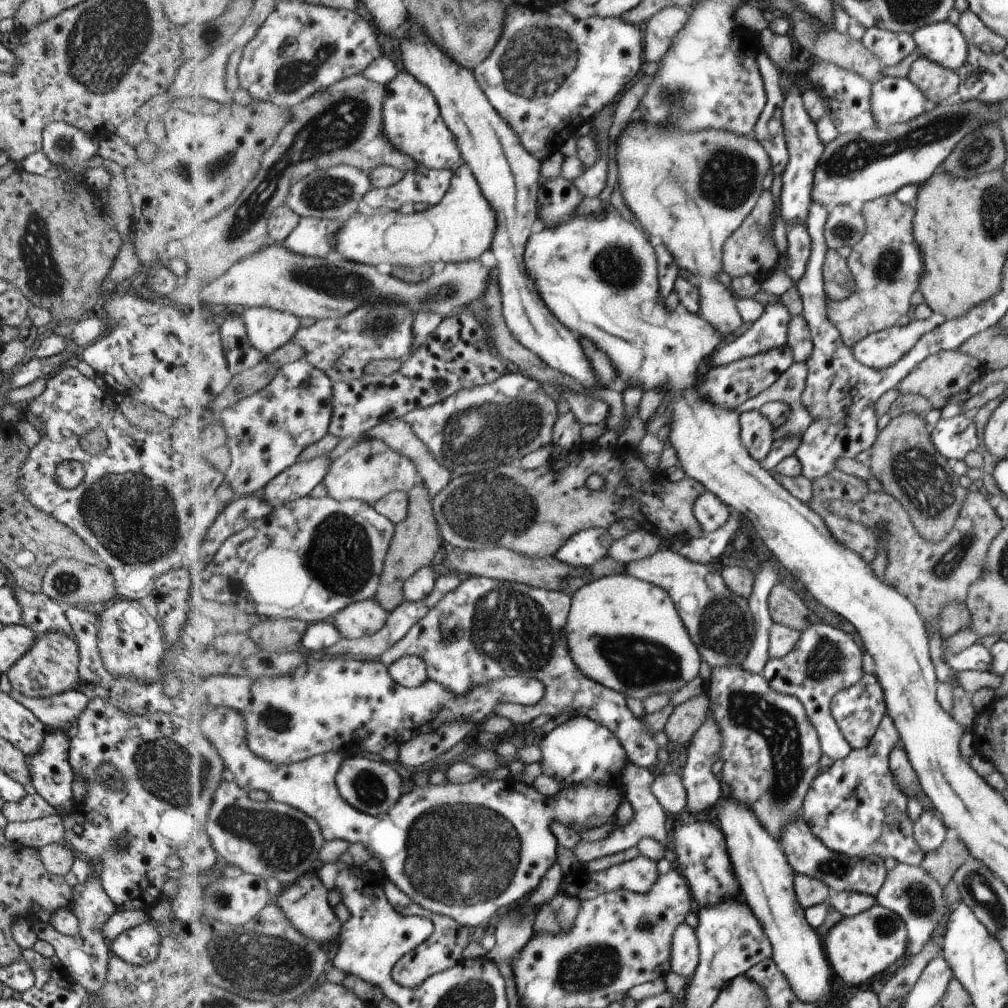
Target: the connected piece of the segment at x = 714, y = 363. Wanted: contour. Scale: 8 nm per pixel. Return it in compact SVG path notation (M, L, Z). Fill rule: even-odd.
M782 303L765 304L765 306L766 311L750 329L721 346L713 357L709 358L707 368L728 365L788 344L791 316L787 308Z

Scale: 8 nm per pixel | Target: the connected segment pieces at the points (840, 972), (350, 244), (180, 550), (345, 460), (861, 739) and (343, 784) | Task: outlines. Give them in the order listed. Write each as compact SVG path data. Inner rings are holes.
M877 903L855 916L843 917L823 938L833 971L844 982L859 988L868 987L873 978L883 974L889 966L902 958L908 943L909 936L902 918Z
M465 160L454 169L452 185L446 197L434 207L424 211L413 211L410 214L401 214L399 211L363 208L350 219L343 222L336 235L337 252L352 261L366 265L379 266L389 264L392 268L397 265L415 269L418 266L433 265L435 262L460 263L475 260L483 252L491 249L495 233L498 230L497 211L490 200L483 194L474 171Z
M72 363L61 366L61 368L57 369L57 372L53 372L49 378L46 378L45 390L43 390L41 395L36 396L29 401L27 410L29 410L29 413L33 413L34 417L37 417L42 422L44 430L39 433L40 440L37 442L37 445L31 448L31 450L28 451L27 458L23 462L20 462L17 484L22 486L22 492L36 509L43 510L43 512L51 516L53 520L67 525L89 548L94 550L94 553L98 556L102 566L105 566L112 574L113 582L116 588L116 600L133 599L137 601L139 598L148 596L153 590L154 582L157 580L157 577L160 574L170 571L171 569L199 569L201 568L201 564L203 564L204 567L207 560L205 560L205 556L203 556L201 548L203 548L203 550L207 550L207 554L209 554L209 556L215 556L215 554L217 554L217 550L222 548L223 542L225 542L229 536L233 536L233 534L237 534L238 532L245 530L245 528L247 528L250 524L253 524L259 519L265 518L275 509L274 506L267 499L263 498L261 494L245 495L237 498L229 496L224 493L226 475L223 469L219 467L219 472L217 472L217 470L215 470L211 464L207 464L207 462L195 462L195 460L191 460L191 456L195 455L180 452L177 454L178 451L173 449L170 445L170 439L166 438L163 432L150 434L137 430L134 426L130 426L121 415L121 412L117 408L117 404L113 401L113 399L107 396L106 392L103 392L96 385L94 380L81 375ZM95 426L101 426L101 428L103 428L103 432L105 432L105 436L107 436L109 446L105 448L105 452L101 452L101 454L97 454L97 456L89 456L89 454L85 454L85 452L79 448L77 440L79 440L79 436L81 436L83 432L93 430ZM63 461L78 462L84 470L83 480L80 481L74 489L63 489L56 482L55 469L59 466L60 462Z
M372 437L359 442L349 452L336 458L323 483L326 484L329 496L333 498L340 501L359 499L374 505L395 491L405 491L409 494L421 481L414 459L402 455L384 440Z
M863 674L863 678L860 678L855 686L850 686L835 696L831 708L847 742L855 749L867 746L879 721L886 713L884 694L877 677L874 674Z
M345 756L343 764L336 776L338 789L343 798L360 811L370 815L380 815L395 806L403 796L403 776L384 760L371 760L363 756Z

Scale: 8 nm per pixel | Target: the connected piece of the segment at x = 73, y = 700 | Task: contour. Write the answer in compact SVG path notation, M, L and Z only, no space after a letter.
M77 688L50 697L28 697L11 690L8 695L37 717L40 728L67 730L79 720L89 700Z

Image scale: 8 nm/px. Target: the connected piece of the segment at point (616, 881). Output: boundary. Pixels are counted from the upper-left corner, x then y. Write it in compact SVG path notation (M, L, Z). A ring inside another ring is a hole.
M640 854L634 859L623 862L618 865L607 867L602 871L594 873L587 873L584 870L577 870L567 875L562 881L561 894L573 893L581 901L587 899L594 899L601 893L609 893L619 889L627 889L639 894L649 893L654 884L659 878L659 868L657 868L657 861L647 858Z

